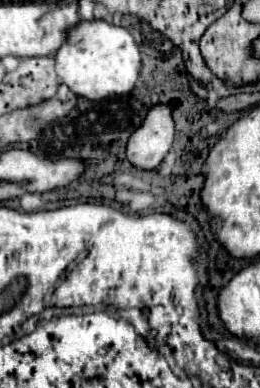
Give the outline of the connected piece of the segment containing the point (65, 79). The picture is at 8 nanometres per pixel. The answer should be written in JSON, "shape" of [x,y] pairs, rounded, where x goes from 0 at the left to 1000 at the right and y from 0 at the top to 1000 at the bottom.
{"shape":[[[396,49],[304,54],[281,64],[281,75],[258,75],[250,106],[212,142],[212,183],[227,209],[250,214],[281,240],[350,260],[496,240],[519,224],[535,178],[542,142],[504,85]]]}

